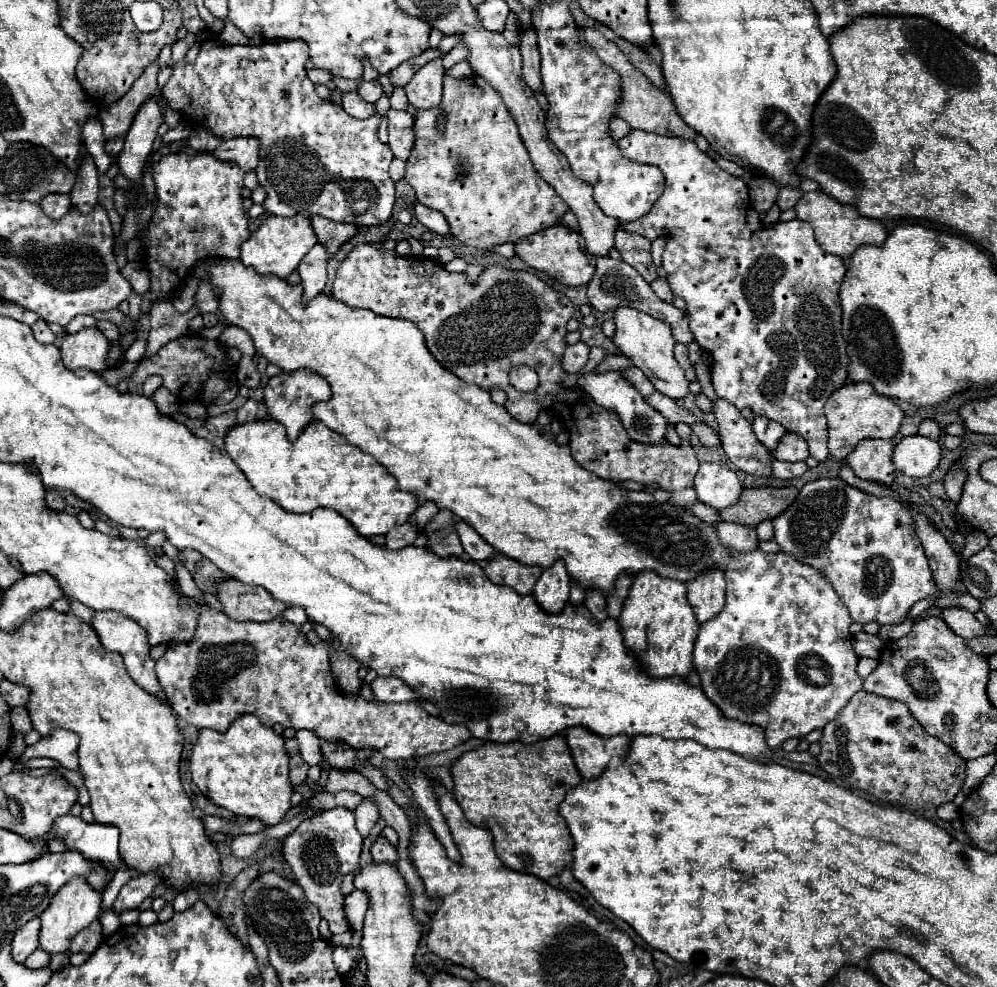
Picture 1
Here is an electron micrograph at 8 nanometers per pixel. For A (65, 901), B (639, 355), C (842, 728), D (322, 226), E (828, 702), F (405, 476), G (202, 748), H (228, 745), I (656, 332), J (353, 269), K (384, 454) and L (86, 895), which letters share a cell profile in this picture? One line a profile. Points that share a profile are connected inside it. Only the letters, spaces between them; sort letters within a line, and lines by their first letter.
A L
B I
C
D
E
F K
G H
J

